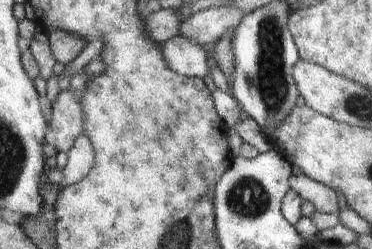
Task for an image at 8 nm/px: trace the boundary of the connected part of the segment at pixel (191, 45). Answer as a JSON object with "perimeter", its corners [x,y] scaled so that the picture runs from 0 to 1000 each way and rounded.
{"perimeter":[[[473,141],[446,165],[435,205],[452,269],[495,305],[548,313],[573,265],[548,189],[495,141]]]}

